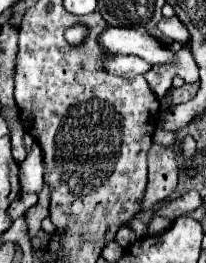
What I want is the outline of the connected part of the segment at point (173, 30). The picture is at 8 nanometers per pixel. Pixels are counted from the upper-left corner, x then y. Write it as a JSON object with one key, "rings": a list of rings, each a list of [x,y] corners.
{"rings":[[[178,16],[162,18],[158,30],[160,30],[166,38],[170,38],[170,40],[174,40],[174,42],[180,42],[180,44],[184,44],[184,46],[190,44],[190,32],[188,32],[188,28],[180,22]]]}

